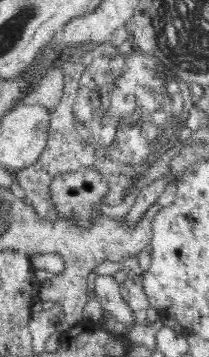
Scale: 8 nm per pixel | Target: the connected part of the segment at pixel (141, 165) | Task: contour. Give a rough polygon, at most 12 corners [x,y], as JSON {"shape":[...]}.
{"shape":[[106,42],[62,65],[46,148],[18,169],[40,218],[52,176],[93,168],[124,201],[193,107],[157,56]]}

